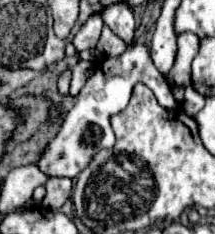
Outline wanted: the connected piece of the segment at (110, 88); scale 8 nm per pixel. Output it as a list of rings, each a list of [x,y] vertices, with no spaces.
[[[133,43],[127,51],[119,57],[105,57],[87,79],[85,87],[81,89],[75,107],[65,115],[63,127],[53,141],[49,141],[47,149],[41,153],[37,165],[51,177],[77,177],[79,171],[91,161],[95,151],[103,147],[113,147],[115,135],[111,129],[111,117],[121,113],[131,97],[131,89],[135,83],[145,83],[157,97],[159,105],[165,109],[177,109],[179,103],[173,97],[171,85],[163,73],[157,71],[153,65],[149,47],[143,43]]]

